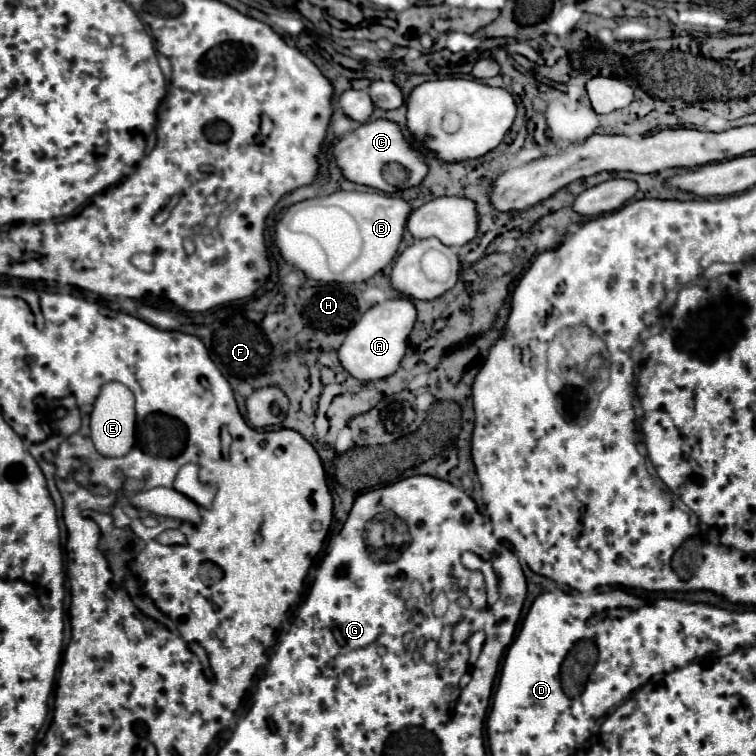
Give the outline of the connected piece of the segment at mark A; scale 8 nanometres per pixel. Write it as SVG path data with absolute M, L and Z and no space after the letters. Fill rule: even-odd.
M406 297L388 299L386 303L378 303L370 307L362 319L348 331L346 341L338 349L338 359L342 367L356 379L370 381L370 379L382 379L396 371L398 363L404 357L406 341L416 323L416 307Z

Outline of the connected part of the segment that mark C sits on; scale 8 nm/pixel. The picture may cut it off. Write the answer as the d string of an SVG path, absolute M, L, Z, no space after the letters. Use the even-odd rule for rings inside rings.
M388 119L364 123L358 129L354 129L352 133L348 133L342 141L338 141L334 145L334 157L336 157L338 167L342 169L342 173L348 181L368 185L372 189L380 189L386 193L394 193L394 191L404 189L404 187L416 187L428 175L428 165L426 165L422 153L404 137L402 129L394 121L388 121ZM388 163L400 163L408 171L408 179L404 185L394 187L384 179L382 169Z

